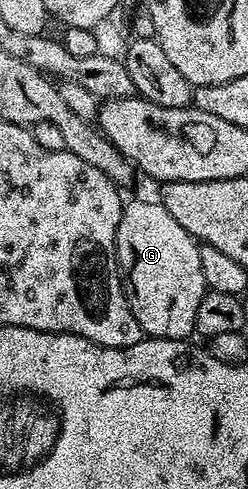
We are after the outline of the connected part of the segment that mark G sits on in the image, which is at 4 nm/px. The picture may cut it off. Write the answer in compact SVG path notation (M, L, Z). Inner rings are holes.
M136 199L133 203L123 204L116 230L116 264L120 266L120 278L130 313L134 313L145 336L153 339L188 339L195 332L198 304L202 302L206 290L200 247L197 240L188 235L186 229L170 217L170 213L166 213L163 203Z

